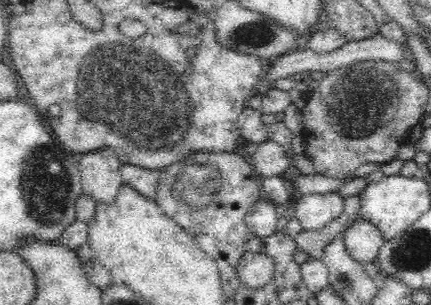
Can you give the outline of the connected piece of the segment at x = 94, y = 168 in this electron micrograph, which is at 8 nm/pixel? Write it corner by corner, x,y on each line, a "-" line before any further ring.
106,146
81,154
79,171
83,191
97,201
113,201
122,184
121,164
116,152

